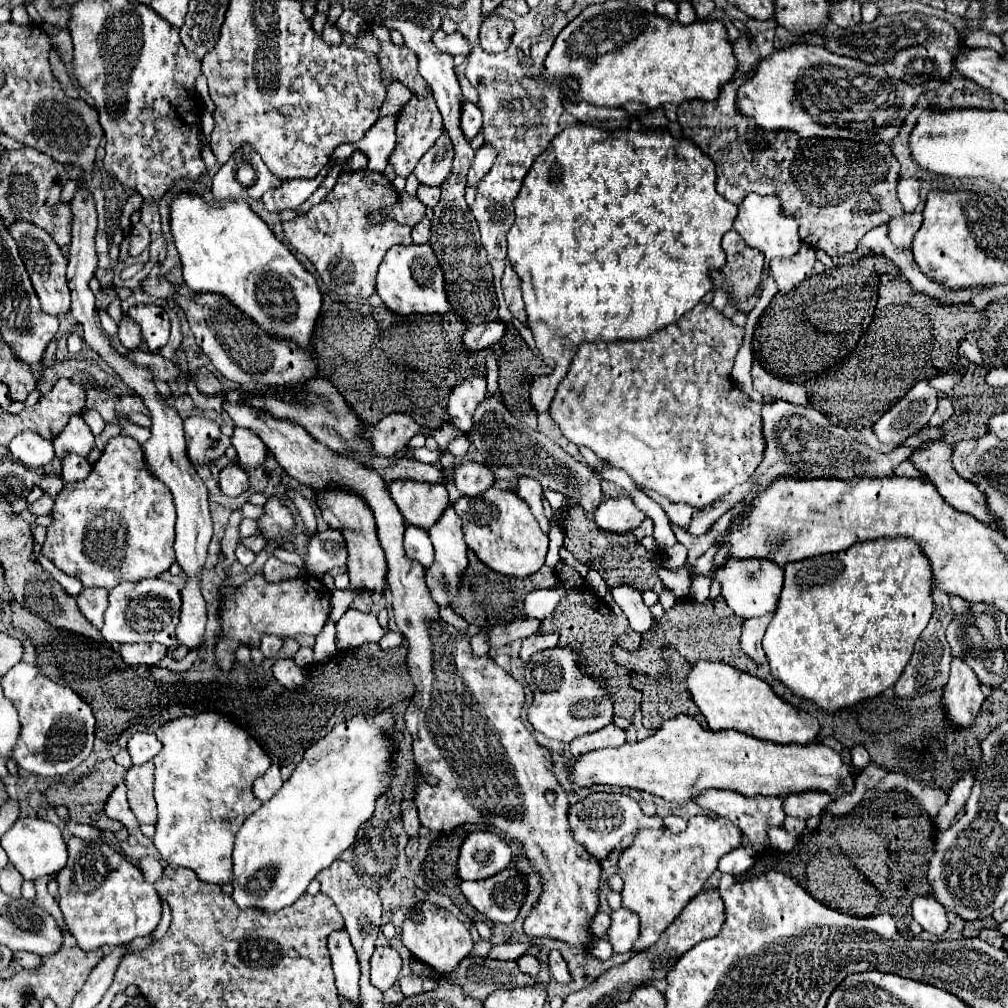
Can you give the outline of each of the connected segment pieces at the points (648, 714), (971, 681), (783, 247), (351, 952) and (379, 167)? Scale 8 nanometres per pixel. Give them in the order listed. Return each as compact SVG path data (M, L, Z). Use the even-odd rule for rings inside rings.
M673 651L669 655L669 659L665 659L665 673L661 673L661 677L653 677L653 673L633 673L633 669L629 669L631 671L631 685L643 693L641 711L643 711L643 725L645 727L661 727L663 721L673 719L679 713L693 715L695 719L699 719L701 725L705 723L705 717L701 717L697 705L693 705L693 699L691 699L689 689L685 685L685 677L689 675L689 669L691 669L691 665L677 651Z
M955 657L951 663L951 679L945 685L945 713L949 713L949 721L955 727L973 725L985 695L981 691L979 677L975 671L963 661L963 657Z
M749 193L741 205L739 205L739 213L735 217L733 229L737 229L737 233L743 237L743 241L755 249L759 249L767 261L771 259L793 259L799 251L801 239L797 235L797 221L793 221L793 217L785 217L779 205L779 199L773 195L757 195L757 193Z
M345 929L331 931L327 937L327 947L333 961L335 985L339 989L339 997L351 999L359 1007L359 963L351 939Z
M383 117L367 131L367 135L357 145L349 145L349 149L361 149L369 159L369 169L383 173L385 167L389 165L389 157L395 147L393 129L395 117Z

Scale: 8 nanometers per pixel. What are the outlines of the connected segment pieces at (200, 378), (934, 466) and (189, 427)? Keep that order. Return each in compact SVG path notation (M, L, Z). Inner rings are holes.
M205 367L197 369L193 375L193 381L197 385L197 389L203 395L211 395L211 397L221 397L223 403L241 403L241 405L251 405L263 413L269 413L277 419L287 419L287 421L295 421L297 425L305 427L307 433L327 445L331 451L345 455L361 465L365 465L367 469L377 471L387 483L393 483L397 479L411 479L411 481L421 481L427 483L444 483L444 473L434 465L429 463L421 463L417 459L411 457L379 457L373 453L373 445L369 439L365 439L361 435L361 417L353 411L351 403L337 391L337 387L323 379L323 377L311 377L307 383L303 385L289 385L289 387L261 387L257 391L245 391L241 389L225 389L225 385Z
M937 441L937 443L933 443L933 445L927 447L927 449L917 449L917 451L913 453L911 461L915 463L917 469L921 469L921 471L931 479L931 483L937 487L937 491L941 493L941 497L943 497L953 509L965 511L965 513L973 515L975 519L979 519L981 523L985 523L985 525L1001 531L1001 527L999 527L999 523L997 523L997 517L993 515L993 511L991 511L989 505L987 505L985 495L983 495L971 481L965 481L965 479L961 479L961 477L957 475L957 471L951 467L949 457L951 457L951 445Z
M187 417L183 421L185 441L187 441L187 457L191 465L211 465L217 457L223 457L231 447L231 439L221 433L219 425L205 417Z

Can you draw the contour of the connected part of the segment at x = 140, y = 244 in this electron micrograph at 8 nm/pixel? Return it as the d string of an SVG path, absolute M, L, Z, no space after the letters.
M133 223L131 227L131 245L129 245L129 255L137 257L143 253L143 249L149 245L149 231L143 223Z

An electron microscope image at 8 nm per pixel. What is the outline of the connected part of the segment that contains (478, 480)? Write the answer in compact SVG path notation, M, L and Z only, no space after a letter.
M463 463L463 465L457 465L455 469L455 487L463 493L463 495L479 495L483 493L485 489L491 487L491 471L485 467L485 465L479 465L479 463Z

